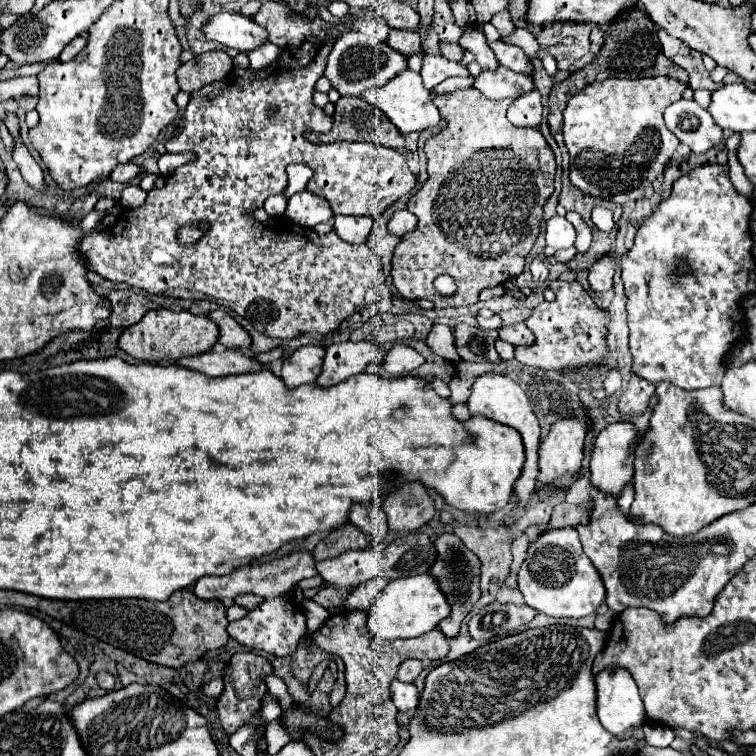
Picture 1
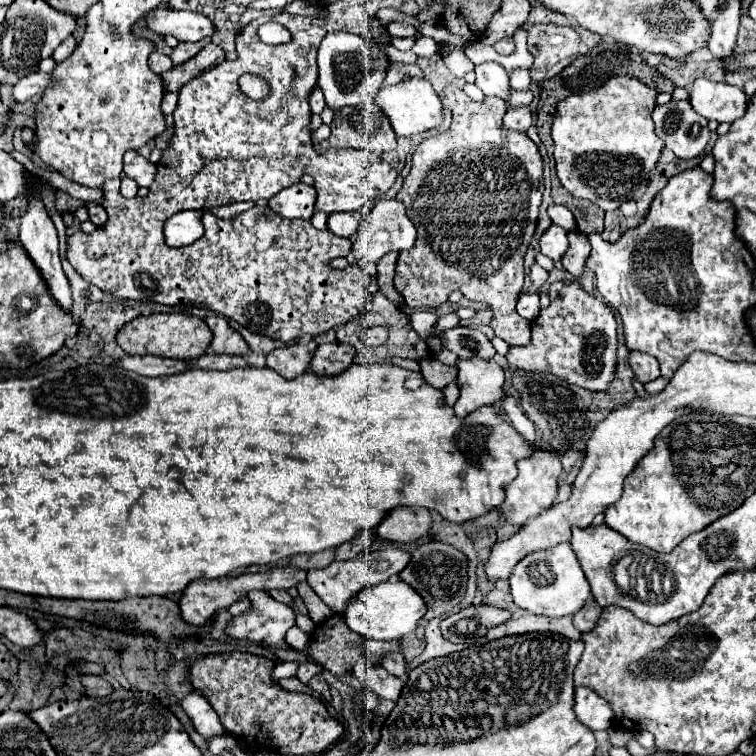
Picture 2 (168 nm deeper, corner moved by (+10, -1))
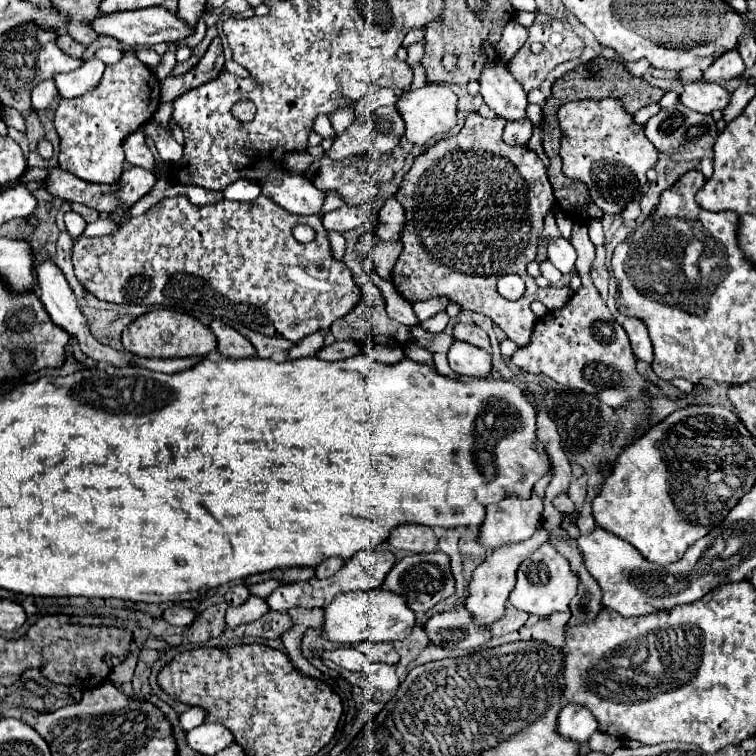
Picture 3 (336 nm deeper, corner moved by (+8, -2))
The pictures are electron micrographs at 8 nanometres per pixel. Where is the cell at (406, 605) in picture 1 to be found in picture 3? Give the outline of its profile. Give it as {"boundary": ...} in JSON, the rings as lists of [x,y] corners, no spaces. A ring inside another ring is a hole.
{"boundary":[[[380,587],[372,591],[348,591],[336,595],[336,599],[324,607],[326,623],[324,635],[336,643],[356,643],[356,641],[398,641],[406,639],[416,625],[416,613],[404,603],[404,595],[392,595],[392,591]]]}

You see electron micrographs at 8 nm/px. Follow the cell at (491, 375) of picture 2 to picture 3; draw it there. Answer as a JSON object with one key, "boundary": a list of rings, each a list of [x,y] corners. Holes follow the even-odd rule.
{"boundary":[[[454,341],[448,351],[448,363],[462,379],[488,379],[492,373],[490,353],[470,343]]]}

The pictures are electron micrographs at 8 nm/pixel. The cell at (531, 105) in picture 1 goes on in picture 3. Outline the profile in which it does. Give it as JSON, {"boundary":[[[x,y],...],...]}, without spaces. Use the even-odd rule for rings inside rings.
{"boundary":[[[518,119],[518,121],[508,121],[504,129],[504,141],[508,145],[526,145],[530,135],[532,135],[532,121],[530,119]]]}

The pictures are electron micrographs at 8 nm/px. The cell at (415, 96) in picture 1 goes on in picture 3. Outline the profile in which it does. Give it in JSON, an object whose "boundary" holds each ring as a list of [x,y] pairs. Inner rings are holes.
{"boundary":[[[424,85],[414,91],[404,91],[398,101],[396,109],[400,111],[404,123],[406,123],[406,139],[414,145],[424,145],[434,135],[446,133],[456,125],[456,93],[448,85]]]}

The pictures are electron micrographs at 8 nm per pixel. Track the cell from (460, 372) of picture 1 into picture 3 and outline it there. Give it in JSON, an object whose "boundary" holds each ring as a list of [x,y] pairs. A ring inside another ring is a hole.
{"boundary":[[[414,343],[406,345],[406,347],[404,347],[404,355],[406,355],[408,359],[416,361],[416,363],[422,363],[422,365],[434,367],[434,363],[432,363],[432,353],[430,353],[428,349],[420,347],[420,345],[414,345]]]}

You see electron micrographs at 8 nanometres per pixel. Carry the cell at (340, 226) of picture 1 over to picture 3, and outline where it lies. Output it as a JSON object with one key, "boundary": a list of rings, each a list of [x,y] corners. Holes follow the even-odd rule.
{"boundary":[[[340,207],[332,213],[326,213],[322,217],[322,223],[328,231],[336,231],[336,233],[346,233],[346,231],[352,231],[352,229],[358,229],[364,221],[366,221],[366,213],[360,209],[360,207]]]}

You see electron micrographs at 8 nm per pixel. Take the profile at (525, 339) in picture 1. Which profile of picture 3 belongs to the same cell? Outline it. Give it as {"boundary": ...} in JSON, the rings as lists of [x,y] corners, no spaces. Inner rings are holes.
{"boundary":[[[470,113],[458,135],[438,141],[414,159],[412,169],[406,173],[396,193],[396,199],[406,211],[406,229],[400,239],[404,249],[394,265],[392,283],[410,303],[446,295],[464,309],[484,313],[506,333],[508,339],[512,339],[518,347],[524,347],[528,345],[536,323],[530,303],[542,301],[548,309],[560,309],[574,291],[568,287],[564,287],[564,291],[556,287],[540,289],[526,271],[526,265],[536,259],[538,237],[544,217],[554,205],[554,195],[542,159],[524,145],[510,147],[502,141],[504,123],[504,117],[486,119],[478,113]],[[510,273],[516,273],[526,281],[526,291],[516,301],[506,301],[496,291],[498,279]]]}

